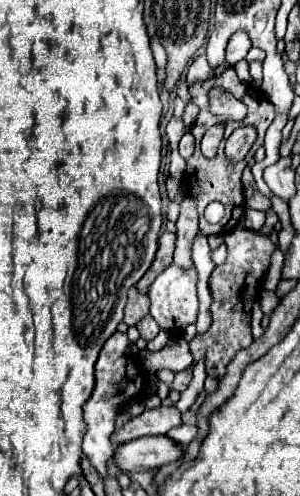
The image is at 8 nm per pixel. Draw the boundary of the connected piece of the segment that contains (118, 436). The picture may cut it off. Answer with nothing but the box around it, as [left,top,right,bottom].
[110,406,182,444]

